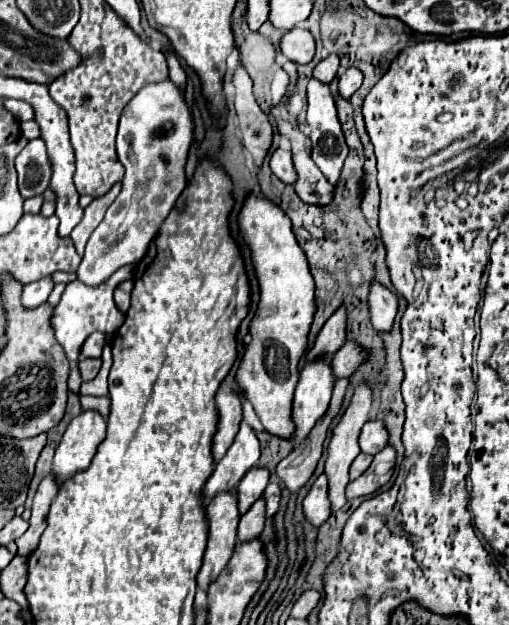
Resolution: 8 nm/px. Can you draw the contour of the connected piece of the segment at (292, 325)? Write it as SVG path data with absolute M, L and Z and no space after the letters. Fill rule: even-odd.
M250 191L238 211L238 229L240 229L240 237L244 239L244 243L250 249L250 257L252 257L252 265L254 265L254 273L258 279L258 287L260 287L260 301L258 301L258 309L252 317L250 323L250 345L246 345L246 351L242 355L240 367L236 371L236 381L242 387L244 397L248 397L248 401L254 405L256 415L260 417L264 429L272 435L278 437L292 437L294 433L294 423L290 417L292 411L292 395L294 395L294 387L298 381L298 361L302 357L302 353L306 351L308 345L308 331L312 325L312 317L316 311L314 305L314 281L308 269L308 261L304 251L300 249L294 233L292 233L292 221L288 219L288 215L284 215L284 211L280 207L276 207L276 203L272 203L266 197L258 197L254 191Z

